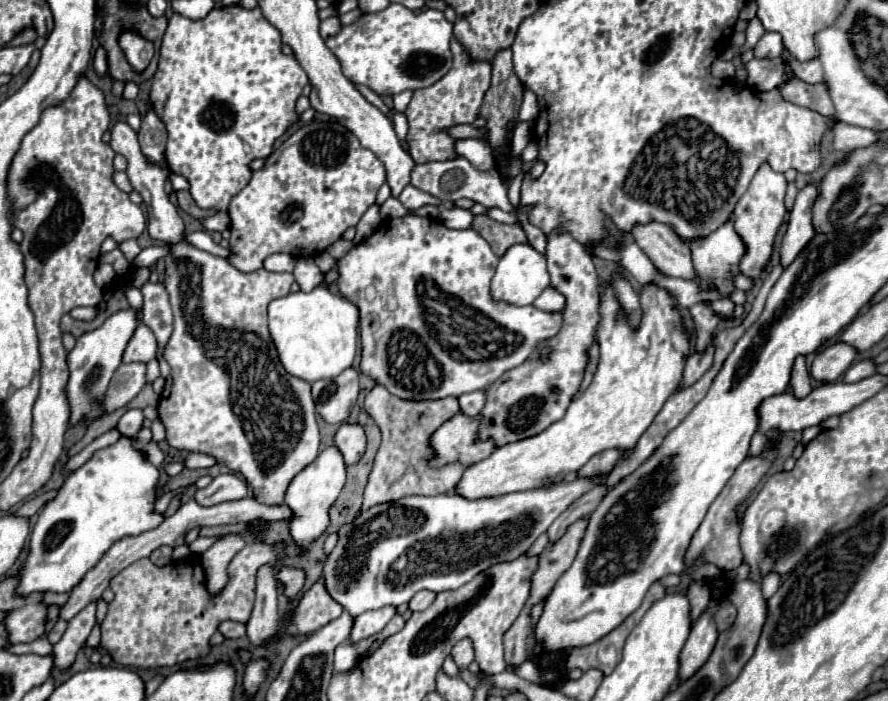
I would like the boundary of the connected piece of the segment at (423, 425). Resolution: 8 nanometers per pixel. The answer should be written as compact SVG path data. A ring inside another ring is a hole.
M374 385L372 391L368 391L366 395L366 411L380 427L382 445L374 459L372 473L364 489L364 503L358 513L368 511L372 505L378 503L398 501L406 495L442 495L454 489L464 473L464 467L460 463L454 463L442 469L432 469L428 467L426 459L432 455L432 449L428 447L430 433L434 433L446 419L460 411L456 397L446 397L438 401L406 401L388 393L386 387Z

